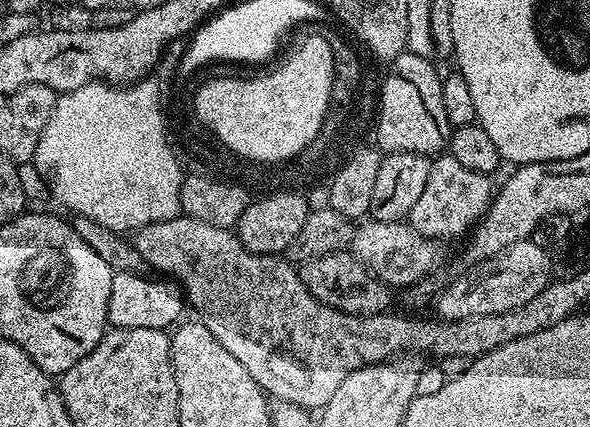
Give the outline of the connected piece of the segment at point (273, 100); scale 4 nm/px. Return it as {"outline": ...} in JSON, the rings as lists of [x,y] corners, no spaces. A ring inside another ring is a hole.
{"outline":[[[322,34],[311,35],[291,56],[284,67],[271,71],[268,75],[255,75],[248,83],[207,83],[195,95],[195,115],[213,133],[216,140],[226,137],[227,143],[238,150],[254,155],[281,157],[290,151],[299,151],[307,138],[315,135],[315,127],[326,123],[332,110],[331,90],[337,84],[333,49]]]}

